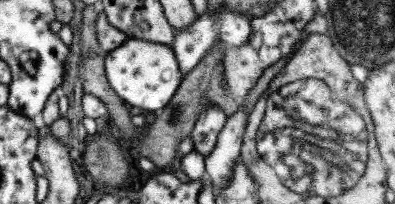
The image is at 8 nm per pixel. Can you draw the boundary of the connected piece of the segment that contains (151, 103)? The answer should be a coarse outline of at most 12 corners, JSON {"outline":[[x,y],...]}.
{"outline":[[127,39],[105,75],[126,103],[155,111],[185,74],[170,45]]}

